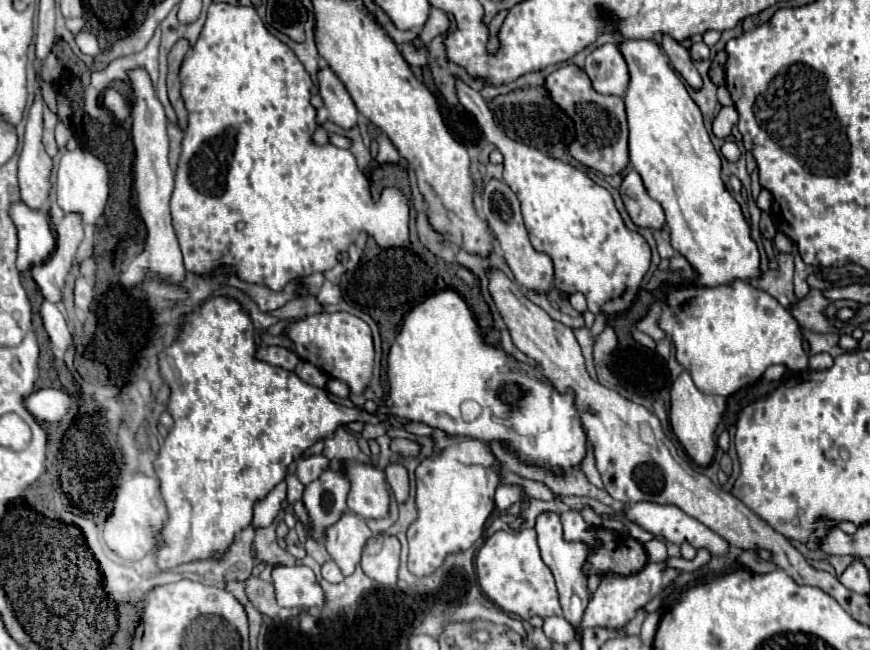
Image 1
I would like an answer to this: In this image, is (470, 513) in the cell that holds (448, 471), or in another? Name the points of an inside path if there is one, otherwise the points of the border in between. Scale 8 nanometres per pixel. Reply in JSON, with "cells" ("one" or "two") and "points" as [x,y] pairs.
{"cells":"one","points":[[457,489]]}

